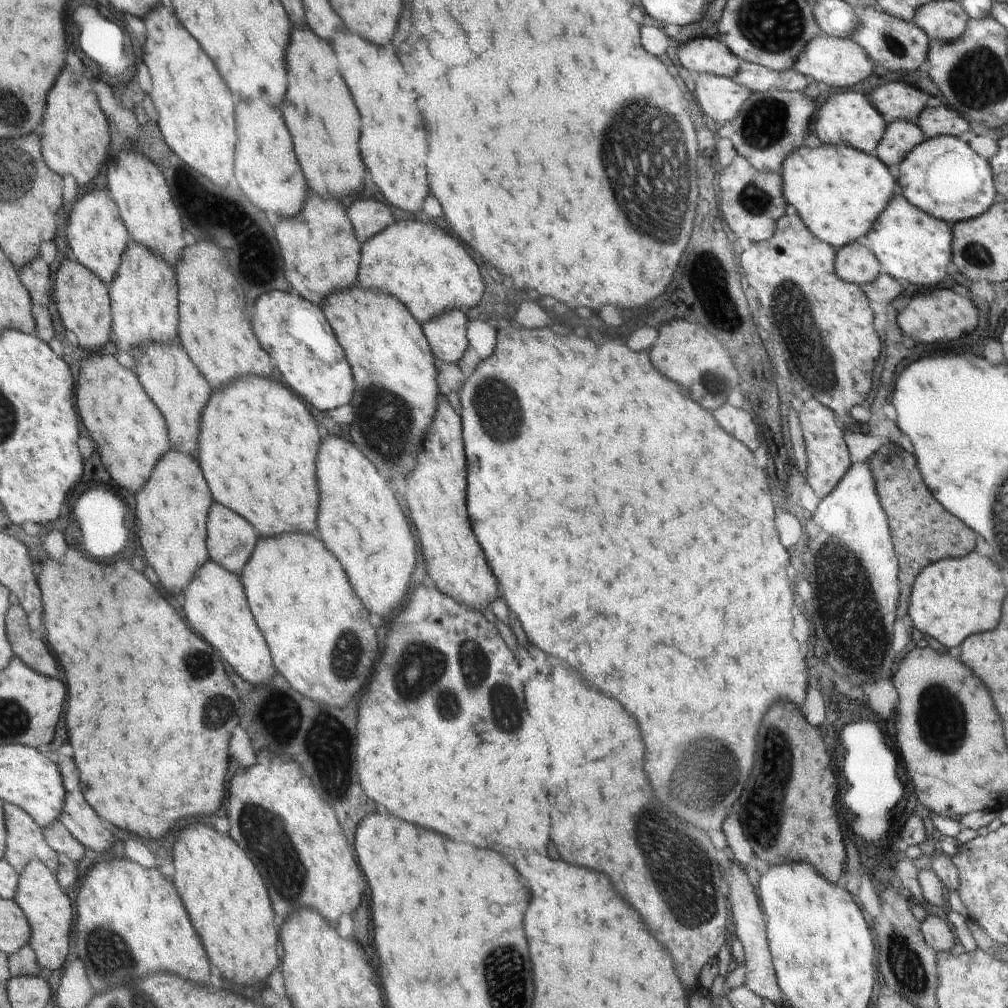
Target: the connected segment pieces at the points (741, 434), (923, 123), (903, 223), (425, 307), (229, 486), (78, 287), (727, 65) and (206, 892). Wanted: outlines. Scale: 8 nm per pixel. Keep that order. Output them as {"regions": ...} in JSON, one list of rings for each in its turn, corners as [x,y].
{"regions":[[[[728,404],[718,408],[714,418],[722,424],[722,428],[726,428],[726,432],[730,432],[736,440],[742,440],[742,444],[746,444],[752,452],[758,448],[753,416],[746,409]]],[[[947,103],[920,112],[916,123],[925,133],[926,138],[938,135],[958,137],[958,134],[968,130],[968,122],[962,120],[962,116],[956,112],[952,112]]],[[[904,195],[894,198],[894,204],[886,208],[886,216],[878,220],[878,228],[864,236],[863,241],[881,260],[884,272],[904,284],[916,286],[938,286],[946,276],[946,266],[950,262],[950,248],[953,248],[953,232],[950,226],[935,216],[930,216],[915,207]]],[[[420,220],[396,221],[385,228],[382,236],[362,243],[361,274],[358,282],[366,288],[386,290],[418,316],[418,320],[430,320],[446,308],[466,306],[472,308],[484,294],[484,284],[476,262],[466,248],[454,236],[442,228]]],[[[246,376],[230,388],[217,388],[210,408],[206,408],[206,420],[202,420],[202,472],[214,488],[214,500],[234,508],[240,516],[246,516],[260,536],[276,536],[280,532],[308,532],[316,530],[318,518],[318,482],[316,482],[316,454],[320,446],[318,428],[310,410],[292,394],[286,386],[272,378]]],[[[78,259],[62,262],[55,285],[54,293],[64,325],[77,335],[81,346],[92,352],[110,349],[114,327],[111,286]]],[[[719,37],[693,38],[690,42],[684,42],[678,48],[678,58],[680,58],[680,64],[690,72],[712,73],[726,78],[736,75],[742,64],[741,59]]],[[[194,822],[190,826],[186,826],[182,832],[180,832],[180,838],[176,842],[176,868],[178,868],[178,874],[176,874],[176,886],[180,888],[182,892],[182,898],[186,900],[186,908],[194,920],[194,926],[198,928],[200,936],[202,936],[202,942],[206,944],[206,952],[210,952],[210,962],[224,974],[224,978],[232,984],[238,984],[238,986],[250,986],[250,984],[256,984],[256,982],[264,982],[270,972],[276,968],[276,964],[280,962],[278,958],[278,932],[274,930],[274,910],[272,910],[272,904],[270,904],[270,898],[268,898],[268,892],[264,888],[264,882],[260,878],[260,874],[256,872],[254,864],[250,862],[250,858],[238,848],[238,844],[230,838],[230,836],[220,836],[212,826],[208,824],[202,824],[202,822]]]]}

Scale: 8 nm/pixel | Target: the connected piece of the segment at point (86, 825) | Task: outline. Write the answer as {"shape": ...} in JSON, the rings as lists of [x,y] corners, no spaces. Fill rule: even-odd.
{"shape":[[[62,756],[62,774],[66,776],[65,785],[68,791],[62,822],[68,830],[81,840],[88,848],[106,854],[116,842],[110,828],[104,826],[100,814],[88,804],[80,786],[80,770],[72,756]]]}

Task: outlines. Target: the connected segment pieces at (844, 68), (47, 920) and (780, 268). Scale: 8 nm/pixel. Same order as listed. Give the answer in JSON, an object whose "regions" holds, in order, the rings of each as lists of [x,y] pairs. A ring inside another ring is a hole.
{"regions":[[[[822,33],[806,46],[802,56],[796,60],[793,69],[804,76],[810,76],[822,87],[850,88],[862,82],[864,78],[868,78],[872,68],[874,68],[872,58],[868,58],[865,50],[850,36],[835,37]]],[[[34,859],[20,875],[19,887],[15,896],[32,924],[33,938],[31,945],[38,955],[39,965],[45,972],[58,970],[72,948],[72,924],[74,924],[74,904],[64,892],[61,882],[43,860]]],[[[786,213],[786,216],[776,221],[772,239],[752,243],[748,250],[740,252],[742,270],[746,273],[748,284],[756,290],[754,292],[762,313],[772,318],[772,324],[778,328],[778,334],[786,344],[786,364],[792,376],[806,388],[806,392],[810,392],[809,397],[817,398],[819,403],[825,404],[844,426],[851,429],[853,418],[850,408],[866,400],[868,390],[872,388],[874,366],[882,348],[879,334],[872,326],[874,314],[868,304],[868,294],[860,290],[861,285],[842,280],[834,272],[834,248],[814,236],[796,214]]]]}

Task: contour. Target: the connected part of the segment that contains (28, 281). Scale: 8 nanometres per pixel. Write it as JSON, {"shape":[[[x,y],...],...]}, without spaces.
{"shape":[[[40,255],[32,263],[20,268],[22,280],[33,296],[34,304],[47,307],[52,302],[52,270]]]}

